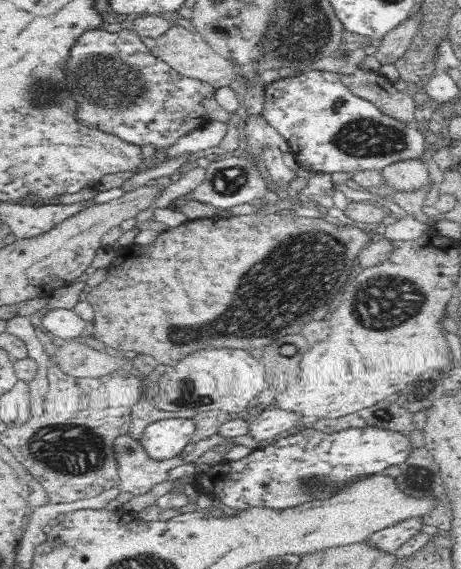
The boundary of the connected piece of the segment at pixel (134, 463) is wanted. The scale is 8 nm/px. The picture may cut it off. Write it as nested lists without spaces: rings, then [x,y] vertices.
[[[129,434],[123,437],[117,437],[115,439],[114,449],[115,459],[117,460],[117,464],[119,464],[119,491],[131,493],[133,496],[143,495],[143,493],[147,493],[154,485],[166,481],[171,469],[185,463],[185,458],[181,456],[162,460],[151,458],[139,440],[133,439]]]

